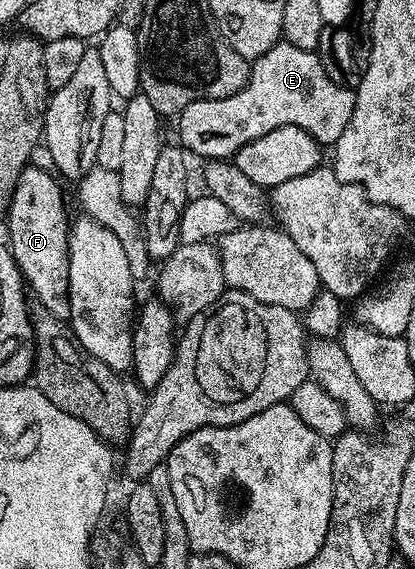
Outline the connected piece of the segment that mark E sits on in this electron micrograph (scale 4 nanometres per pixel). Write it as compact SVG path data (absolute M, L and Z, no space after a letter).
M283 39L276 42L259 59L251 62L252 74L246 87L226 99L190 103L178 115L179 144L200 145L208 159L228 159L248 141L283 125L298 125L321 146L335 146L354 115L356 94L347 85L334 83L322 67L319 52L294 47Z

